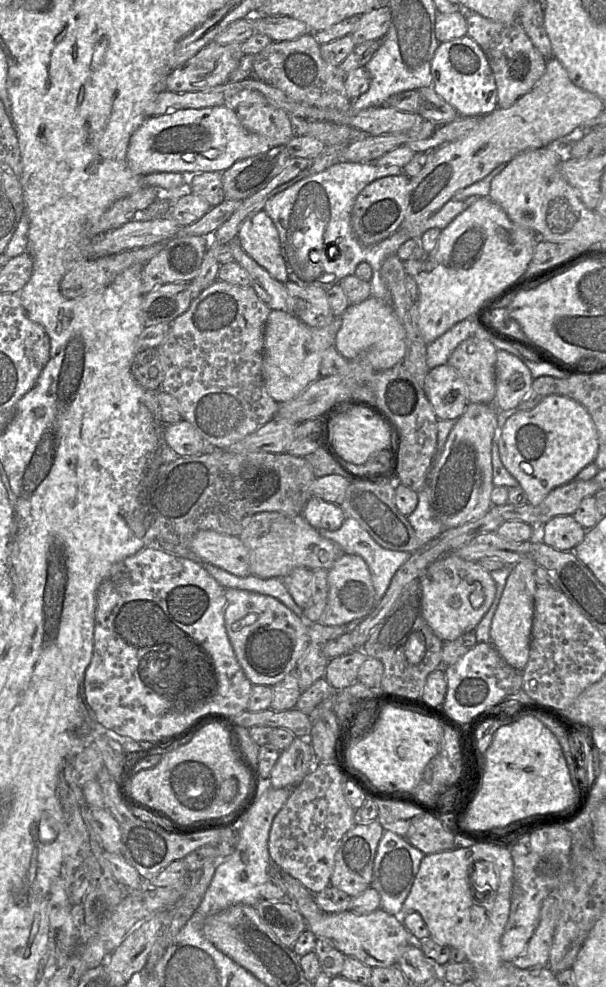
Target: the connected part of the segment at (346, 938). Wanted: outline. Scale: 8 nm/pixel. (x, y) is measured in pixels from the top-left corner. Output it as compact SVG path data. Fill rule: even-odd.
M383 909L369 914L357 914L352 911L324 913L315 922L307 922L309 929L317 939L324 940L344 954L353 957L370 968L397 966L397 961L404 949L414 942L402 919Z

